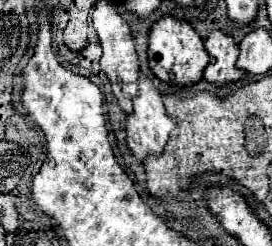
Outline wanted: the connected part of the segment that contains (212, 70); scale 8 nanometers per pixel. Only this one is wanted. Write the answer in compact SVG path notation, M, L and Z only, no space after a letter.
M215 29L205 39L205 49L213 57L211 65L205 69L207 83L223 87L223 85L231 85L245 77L245 73L241 69L237 69L237 65L235 65L239 49L231 35L225 35L219 29Z

